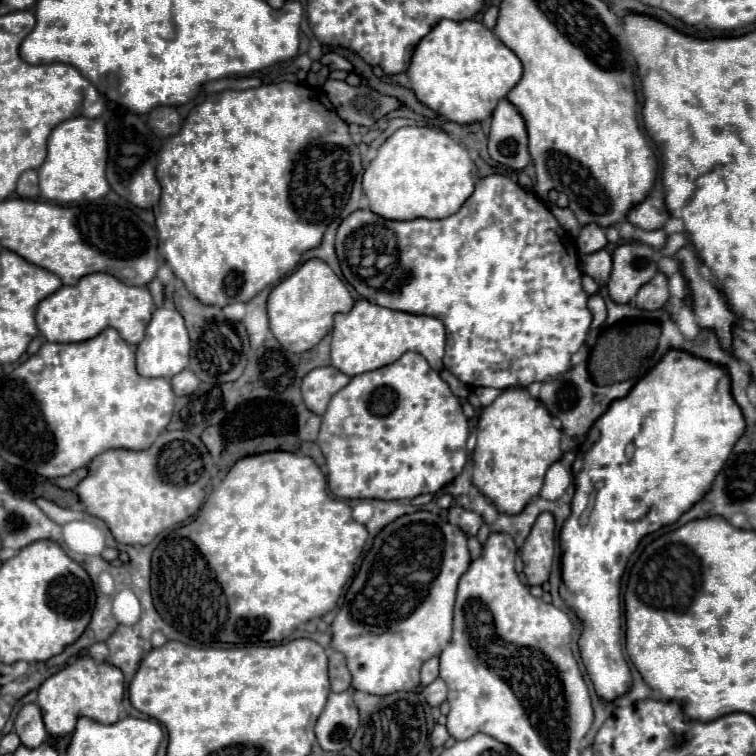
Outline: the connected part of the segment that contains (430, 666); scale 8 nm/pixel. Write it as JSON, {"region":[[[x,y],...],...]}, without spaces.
{"region":[[[430,658],[428,662],[424,662],[420,678],[422,678],[422,686],[428,686],[438,678],[438,658]]]}

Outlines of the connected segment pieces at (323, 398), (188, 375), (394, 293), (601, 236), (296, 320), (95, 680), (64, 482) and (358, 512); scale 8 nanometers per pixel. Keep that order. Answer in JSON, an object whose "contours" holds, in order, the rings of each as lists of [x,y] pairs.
{"contours":[[[[332,366],[312,370],[302,382],[302,398],[304,398],[306,408],[310,412],[322,416],[326,412],[330,398],[338,390],[342,390],[348,382],[350,382],[350,378]]],[[[184,370],[184,372],[180,372],[180,376],[172,378],[172,388],[174,388],[176,396],[192,394],[198,388],[198,384],[200,384],[200,380],[192,370]]],[[[492,174],[492,176],[480,178],[474,194],[464,204],[464,208],[448,218],[442,218],[442,220],[414,218],[408,222],[392,222],[392,220],[384,220],[384,218],[376,216],[370,210],[356,210],[340,224],[340,228],[336,232],[336,252],[340,258],[342,274],[356,288],[356,292],[360,296],[364,296],[368,302],[376,302],[378,306],[384,306],[390,310],[438,318],[446,328],[444,368],[450,370],[460,382],[464,382],[468,386],[474,386],[474,388],[492,386],[492,388],[500,388],[500,390],[510,388],[510,386],[528,386],[532,382],[544,382],[546,378],[564,374],[570,368],[572,356],[580,350],[580,346],[586,340],[586,334],[592,324],[592,314],[588,310],[588,294],[582,290],[582,274],[578,270],[578,254],[572,244],[574,244],[574,240],[558,224],[558,220],[544,206],[544,202],[502,174]]],[[[588,224],[580,230],[580,236],[576,238],[578,242],[578,250],[580,254],[594,254],[598,250],[602,250],[608,240],[606,240],[606,234],[602,228],[596,228],[596,224]]],[[[312,258],[304,262],[296,272],[286,276],[268,296],[268,316],[270,330],[276,340],[288,352],[306,352],[314,348],[330,330],[334,314],[350,312],[354,306],[354,298],[348,292],[346,284],[332,272],[332,268]]],[[[82,656],[76,658],[74,664],[50,676],[38,688],[38,706],[42,710],[46,730],[50,732],[52,738],[58,738],[74,732],[76,720],[80,716],[88,716],[100,724],[114,724],[122,716],[122,696],[124,696],[124,674],[120,672],[120,668],[108,662],[96,664],[94,660]]],[[[82,468],[82,470],[76,470],[76,472],[68,474],[68,476],[56,478],[56,480],[54,480],[54,484],[56,484],[56,486],[60,486],[60,488],[64,488],[64,490],[76,490],[76,486],[80,484],[80,480],[84,480],[84,478],[86,478],[86,474],[88,474],[88,470],[86,470],[86,468]]],[[[359,499],[350,502],[352,518],[365,526],[372,520],[372,516],[374,516],[374,506],[370,504],[370,500],[377,499]]]]}

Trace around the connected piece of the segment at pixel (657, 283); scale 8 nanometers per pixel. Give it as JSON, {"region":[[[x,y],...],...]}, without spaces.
{"region":[[[656,274],[652,278],[652,282],[644,284],[644,288],[640,288],[640,292],[634,296],[634,306],[638,310],[662,310],[668,302],[668,278],[664,274]]]}

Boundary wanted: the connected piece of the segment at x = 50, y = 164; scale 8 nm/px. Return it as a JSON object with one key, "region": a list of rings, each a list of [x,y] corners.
{"region":[[[70,118],[58,124],[48,138],[48,156],[38,168],[40,198],[58,204],[72,204],[80,200],[98,200],[108,194],[106,180],[106,120],[104,118]]]}

